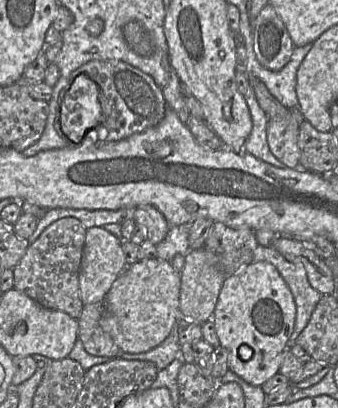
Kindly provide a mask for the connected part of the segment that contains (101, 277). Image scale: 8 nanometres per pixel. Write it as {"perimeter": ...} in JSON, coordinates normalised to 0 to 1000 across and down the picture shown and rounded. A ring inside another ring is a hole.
{"perimeter":[[[305,556],[257,561],[234,667],[234,713],[246,745],[308,740],[334,691],[373,657],[376,645],[361,586],[352,586]]]}

